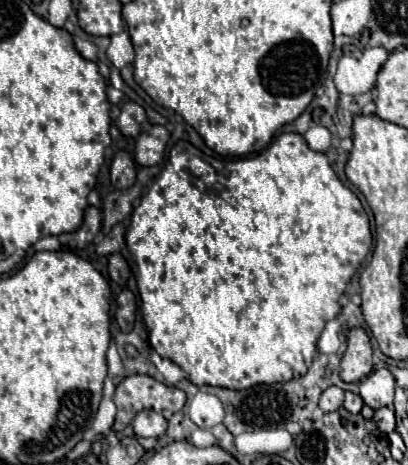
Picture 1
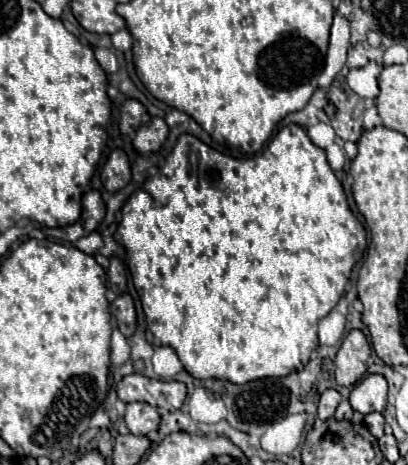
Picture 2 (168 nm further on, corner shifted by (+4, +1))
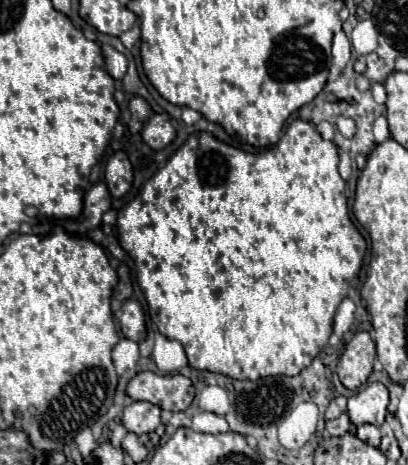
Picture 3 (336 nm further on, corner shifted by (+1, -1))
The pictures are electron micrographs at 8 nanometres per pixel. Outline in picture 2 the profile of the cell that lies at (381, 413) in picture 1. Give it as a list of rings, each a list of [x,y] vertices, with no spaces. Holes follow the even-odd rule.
[[[371,412],[365,416],[365,426],[369,426],[369,432],[375,436],[375,438],[381,438],[383,434],[383,426],[385,426],[385,418],[381,412]]]

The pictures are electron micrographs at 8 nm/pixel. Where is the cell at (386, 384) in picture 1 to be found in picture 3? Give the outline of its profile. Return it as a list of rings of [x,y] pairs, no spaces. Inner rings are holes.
[[[372,382],[348,398],[346,412],[350,416],[350,422],[356,426],[362,424],[380,426],[386,416],[386,406],[388,406],[386,386],[380,382]]]

